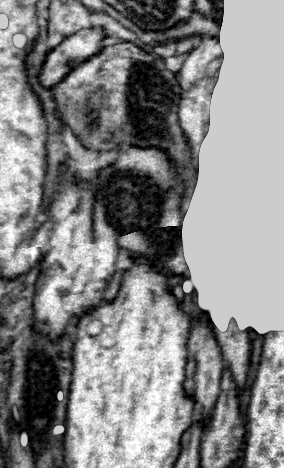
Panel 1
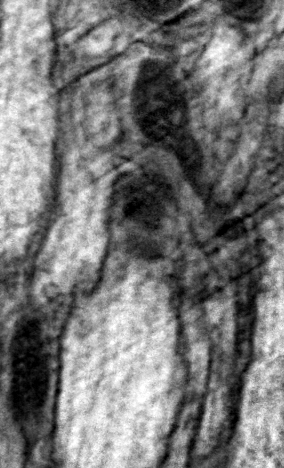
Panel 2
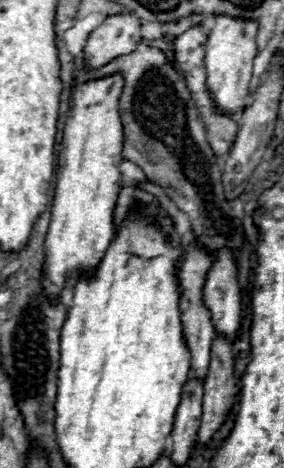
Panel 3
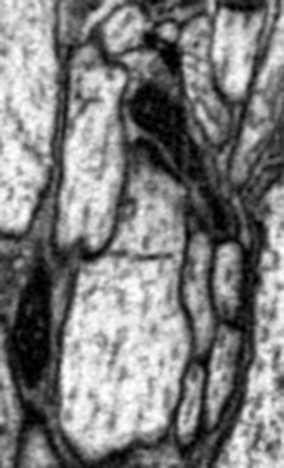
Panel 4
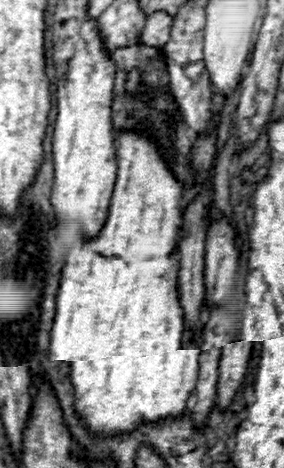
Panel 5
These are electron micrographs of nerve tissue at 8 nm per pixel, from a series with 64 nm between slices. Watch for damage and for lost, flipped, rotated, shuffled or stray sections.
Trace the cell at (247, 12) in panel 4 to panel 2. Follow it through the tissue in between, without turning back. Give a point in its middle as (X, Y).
(227, 60)

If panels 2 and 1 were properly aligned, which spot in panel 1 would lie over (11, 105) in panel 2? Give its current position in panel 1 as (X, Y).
(0, 106)

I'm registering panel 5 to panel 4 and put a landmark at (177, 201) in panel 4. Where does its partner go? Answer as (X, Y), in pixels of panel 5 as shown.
(166, 203)

